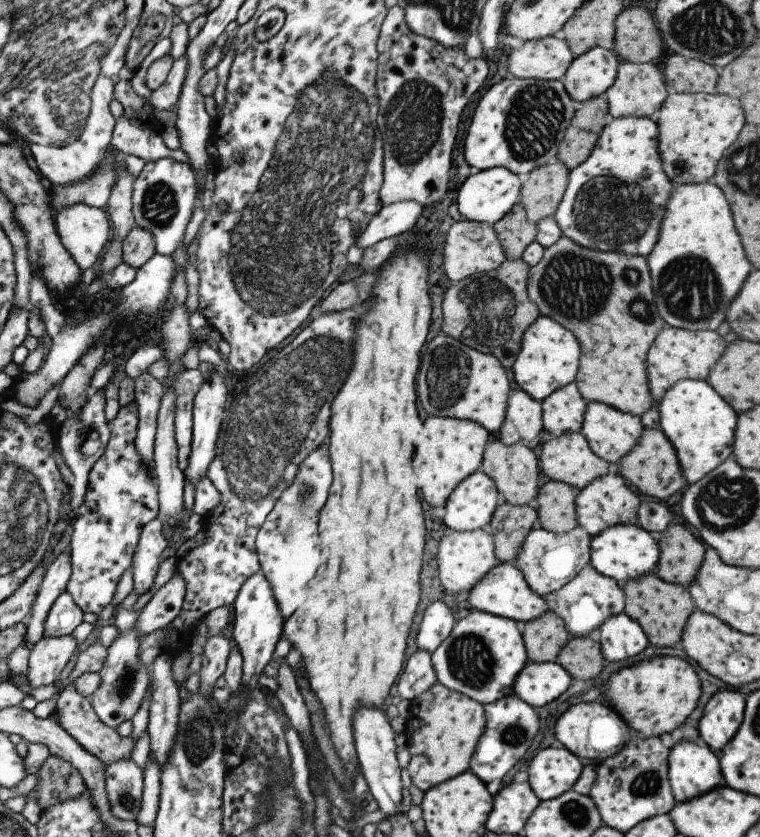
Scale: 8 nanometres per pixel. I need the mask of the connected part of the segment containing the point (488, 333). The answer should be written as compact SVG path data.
M521 258L505 259L495 270L452 283L441 303L441 330L465 346L492 354L508 373L518 353L523 331L540 316L526 293L528 267Z

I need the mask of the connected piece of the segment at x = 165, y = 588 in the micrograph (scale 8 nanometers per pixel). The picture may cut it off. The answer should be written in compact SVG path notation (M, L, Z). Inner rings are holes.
M173 574L141 609L135 628L139 637L167 629L182 611L186 597L183 576Z

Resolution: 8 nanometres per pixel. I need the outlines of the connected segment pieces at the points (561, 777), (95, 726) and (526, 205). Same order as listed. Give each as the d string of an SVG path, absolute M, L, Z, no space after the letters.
M546 747L531 758L527 784L540 801L546 801L571 789L583 767L565 747Z
M76 682L71 685L64 685L59 693L60 697L57 702L57 714L59 715L60 725L73 735L81 746L88 750L93 756L100 758L107 766L113 763L130 759L133 748L137 746L137 739L128 736L121 736L116 729L109 726L106 722L99 718L97 711L94 709L91 698L83 696L75 688Z
M559 160L535 167L520 184L517 202L524 208L526 219L533 224L553 216L562 199L568 170Z

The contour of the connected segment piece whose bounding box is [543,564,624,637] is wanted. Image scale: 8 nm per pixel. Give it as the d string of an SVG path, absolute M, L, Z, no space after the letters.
M590 564L579 570L560 589L551 591L543 598L548 610L564 622L570 637L587 637L590 630L599 628L606 618L621 613L624 607L624 594L618 582L598 573Z

